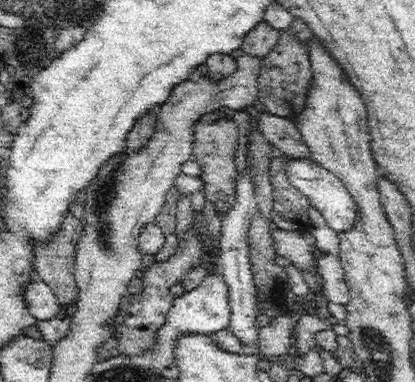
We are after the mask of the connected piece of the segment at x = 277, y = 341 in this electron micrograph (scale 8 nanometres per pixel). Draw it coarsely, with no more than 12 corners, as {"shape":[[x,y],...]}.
{"shape":[[276,318],[259,331],[257,348],[281,359],[292,344],[297,318]]}

